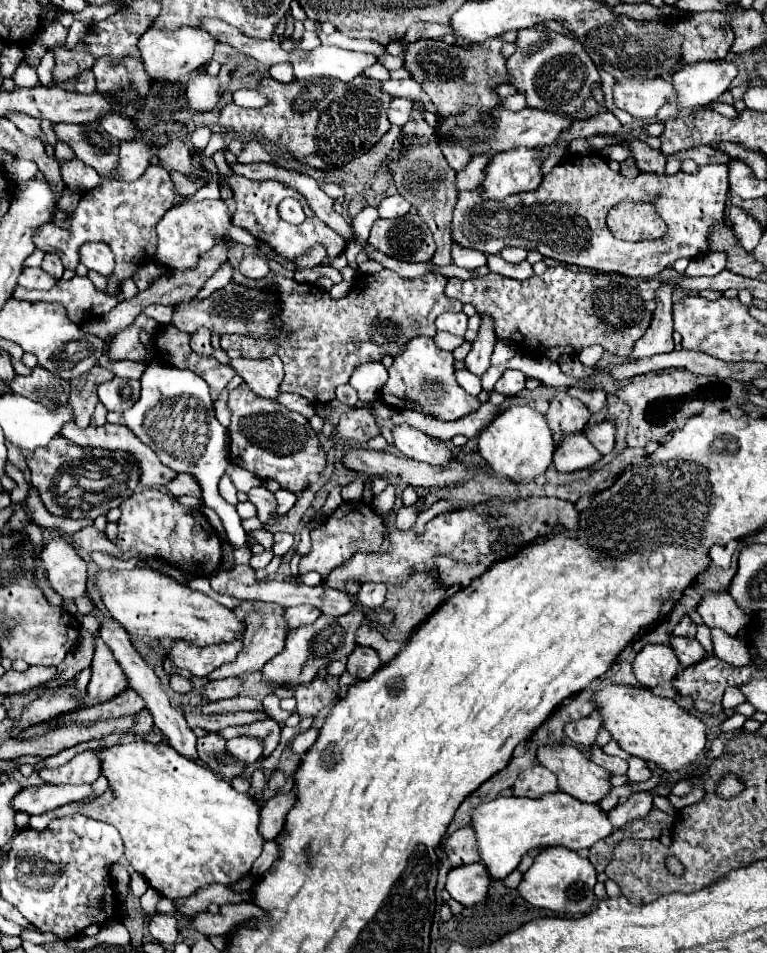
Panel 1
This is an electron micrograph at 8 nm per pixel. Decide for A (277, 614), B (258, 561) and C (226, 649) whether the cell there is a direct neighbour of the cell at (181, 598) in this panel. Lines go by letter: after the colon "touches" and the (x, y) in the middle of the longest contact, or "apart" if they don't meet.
A: touches (245, 628)
B: apart
C: touches (207, 645)

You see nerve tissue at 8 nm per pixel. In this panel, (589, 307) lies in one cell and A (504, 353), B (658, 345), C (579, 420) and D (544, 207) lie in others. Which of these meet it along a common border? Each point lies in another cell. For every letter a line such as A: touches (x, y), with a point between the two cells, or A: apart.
A: touches (510, 343)
B: touches (649, 322)
C: apart
D: touches (607, 272)

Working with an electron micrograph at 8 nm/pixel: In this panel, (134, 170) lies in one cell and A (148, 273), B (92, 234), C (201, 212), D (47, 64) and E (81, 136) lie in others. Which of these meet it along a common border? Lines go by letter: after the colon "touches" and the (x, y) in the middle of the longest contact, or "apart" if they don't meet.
A: apart
B: touches (135, 180)
C: apart
D: apart
E: touches (117, 162)

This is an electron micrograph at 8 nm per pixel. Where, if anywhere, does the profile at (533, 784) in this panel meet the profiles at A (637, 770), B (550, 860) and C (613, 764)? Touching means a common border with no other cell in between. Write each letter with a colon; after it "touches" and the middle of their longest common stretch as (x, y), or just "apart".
A: apart
B: apart
C: apart

